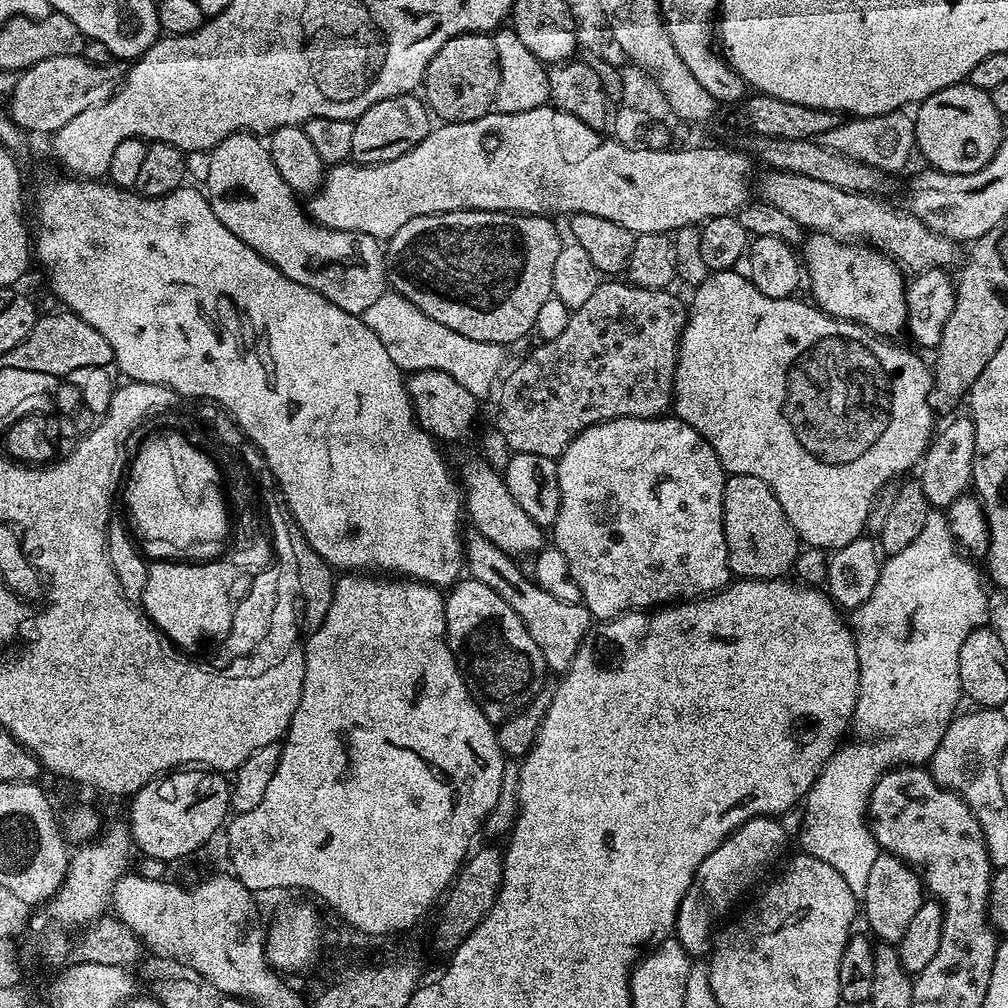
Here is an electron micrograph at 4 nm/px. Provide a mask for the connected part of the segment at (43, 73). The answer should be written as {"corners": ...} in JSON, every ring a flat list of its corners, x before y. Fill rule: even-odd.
{"corners":[[83,55,66,58,46,58,31,64,17,75,16,85,7,99,6,110,10,119,29,134,51,134,66,126,70,118,82,110,96,108,109,100,118,87,118,72,107,64,92,64]]}

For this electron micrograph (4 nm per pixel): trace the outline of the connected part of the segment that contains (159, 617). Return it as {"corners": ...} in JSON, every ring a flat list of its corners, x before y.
{"corners":[[226,558,201,562,151,561,140,604,148,619,173,644,193,650,198,644,211,644,226,634,232,621,228,616,228,593,234,588,231,581,235,575,236,567]]}

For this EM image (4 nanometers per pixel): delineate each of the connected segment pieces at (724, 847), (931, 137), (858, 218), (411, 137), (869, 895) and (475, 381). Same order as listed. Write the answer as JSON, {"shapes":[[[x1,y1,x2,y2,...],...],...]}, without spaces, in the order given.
{"shapes":[[[775,817,751,819,733,831,718,849,702,860,691,880,690,889,679,904,674,929,675,939,689,955,702,956,709,951,716,920,733,906,775,858,786,838,780,822]],[[961,82,951,84,921,100,914,112,916,124,915,151,924,155,929,169,950,174,970,174,982,170,994,158,1001,140,1005,139,1002,114,994,110,991,95,985,89,975,88,973,84]],[[775,170,767,173,764,185,760,188,759,199,770,206,778,206,782,214,790,214,794,222,800,224,801,229,809,233,821,232,827,236,832,236,836,240,846,240,849,242,863,242,873,248,880,249,885,256,892,257,901,269,912,274,926,272,931,268,947,269,948,264,956,260,957,245,953,241,947,240,945,236,939,236,936,232,927,228,917,216,906,210,898,212,894,208,883,204,883,199,872,194,862,192,847,192,838,186,830,186,830,182,817,182,815,178,806,178,802,174,793,172,777,172]],[[419,95,395,96,382,102,374,102,354,122,354,150,352,160,358,164,381,164,394,158,402,158,418,142,428,137,430,131,430,109]],[[880,854,870,869,870,878,867,879,866,892,862,897,862,916,863,919,864,916,868,919,867,931,877,941,899,945,902,934,906,934,909,922,913,920,918,906,922,906,925,899,926,889,921,873,896,856]],[[391,290,378,298,378,302,364,312,362,319,366,326,370,326,370,330,374,330,374,334,378,334,382,346,386,346,390,358,394,358,394,366,398,366,405,374,422,370,445,372,454,378,454,382,462,382,470,394,484,398,492,387,492,391,497,387,505,371,505,349,501,345,474,342,474,338,466,338,466,334,458,334,458,330,450,330,450,326,434,322,434,318,422,314,414,302]]]}

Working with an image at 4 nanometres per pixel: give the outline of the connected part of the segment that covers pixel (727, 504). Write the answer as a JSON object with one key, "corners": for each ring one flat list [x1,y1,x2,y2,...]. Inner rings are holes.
{"corners":[[750,474,729,475,724,482,724,537,728,551,728,565,732,567,732,575,746,580,779,580,793,571,796,556,802,545,794,526,790,526,790,518,786,518,786,510,774,498,770,486,762,482,762,478,754,478]]}

